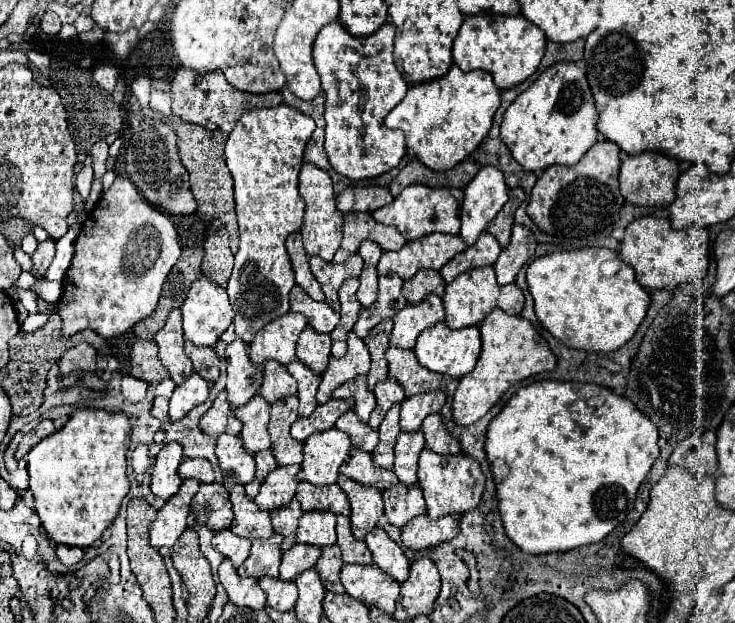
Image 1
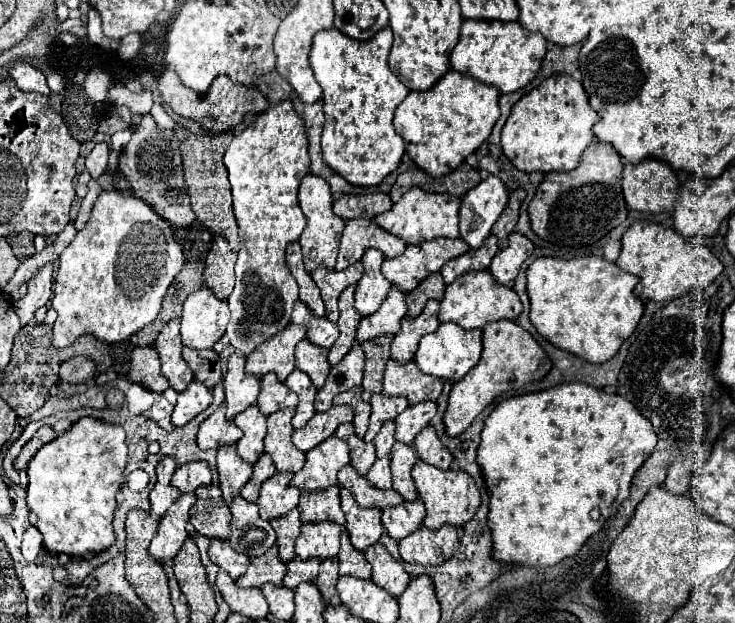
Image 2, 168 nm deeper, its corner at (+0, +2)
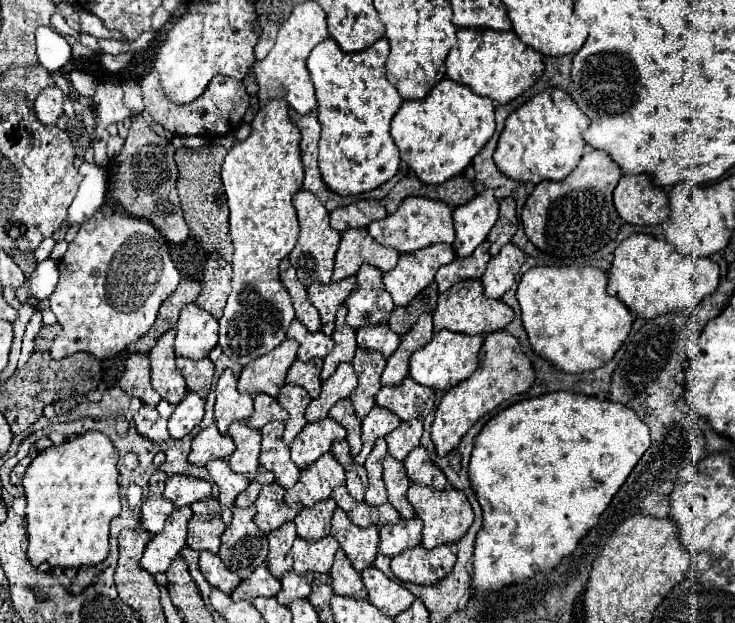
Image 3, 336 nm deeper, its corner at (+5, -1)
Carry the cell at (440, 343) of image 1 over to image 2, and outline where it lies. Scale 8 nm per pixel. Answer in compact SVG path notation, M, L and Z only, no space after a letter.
M441 323L437 331L425 335L419 341L419 349L415 353L415 363L417 367L433 377L439 379L449 379L449 381L459 381L461 377L465 377L471 367L477 365L479 357L481 357L481 329L463 329L455 323Z

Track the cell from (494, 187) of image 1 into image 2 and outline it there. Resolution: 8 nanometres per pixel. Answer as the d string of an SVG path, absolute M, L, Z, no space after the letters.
M487 177L477 187L467 191L459 209L459 229L461 229L461 239L465 239L469 247L475 249L485 241L485 237L491 233L491 227L495 225L501 211L505 209L507 199L509 199L509 193L503 181L499 181L499 177Z

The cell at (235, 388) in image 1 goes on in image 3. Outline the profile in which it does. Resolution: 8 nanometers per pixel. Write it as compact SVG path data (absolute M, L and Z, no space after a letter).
M224 370L216 384L216 404L214 404L214 420L222 434L226 434L228 426L234 420L248 420L252 416L252 396L240 394L236 388L236 378L230 370Z

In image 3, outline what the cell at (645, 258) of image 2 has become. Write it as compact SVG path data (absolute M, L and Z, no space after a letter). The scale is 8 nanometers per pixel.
M632 234L626 240L620 242L620 246L614 252L612 268L608 270L608 294L622 300L632 314L638 318L654 318L662 314L694 314L702 300L710 296L718 288L718 264L714 264L710 258L690 258L678 254L668 242L656 240L648 234Z

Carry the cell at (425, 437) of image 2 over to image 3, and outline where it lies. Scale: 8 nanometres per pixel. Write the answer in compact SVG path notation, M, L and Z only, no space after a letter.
M422 446L414 448L408 454L408 458L404 460L404 468L406 468L406 474L408 474L410 482L426 484L434 490L444 490L446 484L448 484L444 472L434 466L434 462L428 458L428 454Z

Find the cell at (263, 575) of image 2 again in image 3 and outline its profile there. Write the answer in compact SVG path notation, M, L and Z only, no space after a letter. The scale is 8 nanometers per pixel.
M262 564L260 568L256 568L252 572L250 578L246 578L244 582L240 582L240 586L232 592L232 598L234 600L248 600L250 602L250 600L254 600L258 596L272 598L272 596L278 594L278 590L280 590L280 580L276 580L268 572L266 564Z

